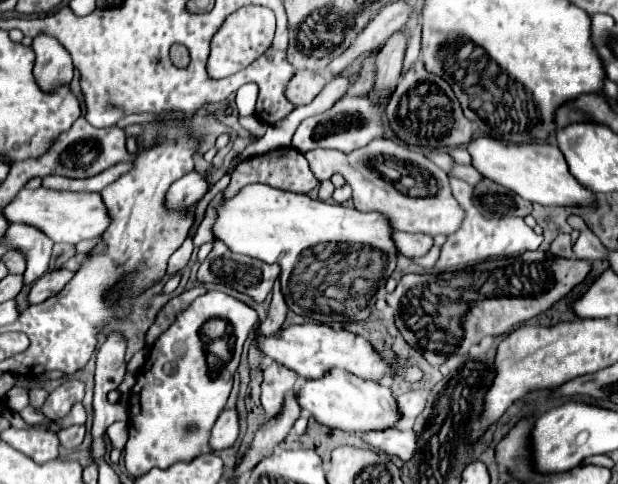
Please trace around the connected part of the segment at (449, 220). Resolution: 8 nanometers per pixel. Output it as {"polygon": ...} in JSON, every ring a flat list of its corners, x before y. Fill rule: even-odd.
{"polygon":[[374,139,372,143,368,143,366,147,354,151,354,153,342,153,342,151,334,151,334,149,314,149,314,151,308,151,306,153,306,159,310,163,310,169,312,173,316,175,316,179,324,181,324,179,330,179,334,173,340,173,352,187,356,187,356,209,358,211,380,211,384,213,392,227,396,231,408,231,408,233,426,233,426,235,452,235,458,231,458,227,462,225,466,213,462,211,462,207,458,205,458,201,454,199,452,191,450,191,450,185,448,185,448,175,436,167,428,157,424,157,422,153,414,151,412,147,404,145,404,143,396,143,396,141,382,141,382,139],[382,155,390,155,390,157,396,157,400,161,410,161,410,163,416,163,418,167,426,169,428,173,434,175,434,179,438,181,438,195,434,197,408,197,404,193,400,193,394,183,386,181,376,169,374,169,374,163,378,157]]}

